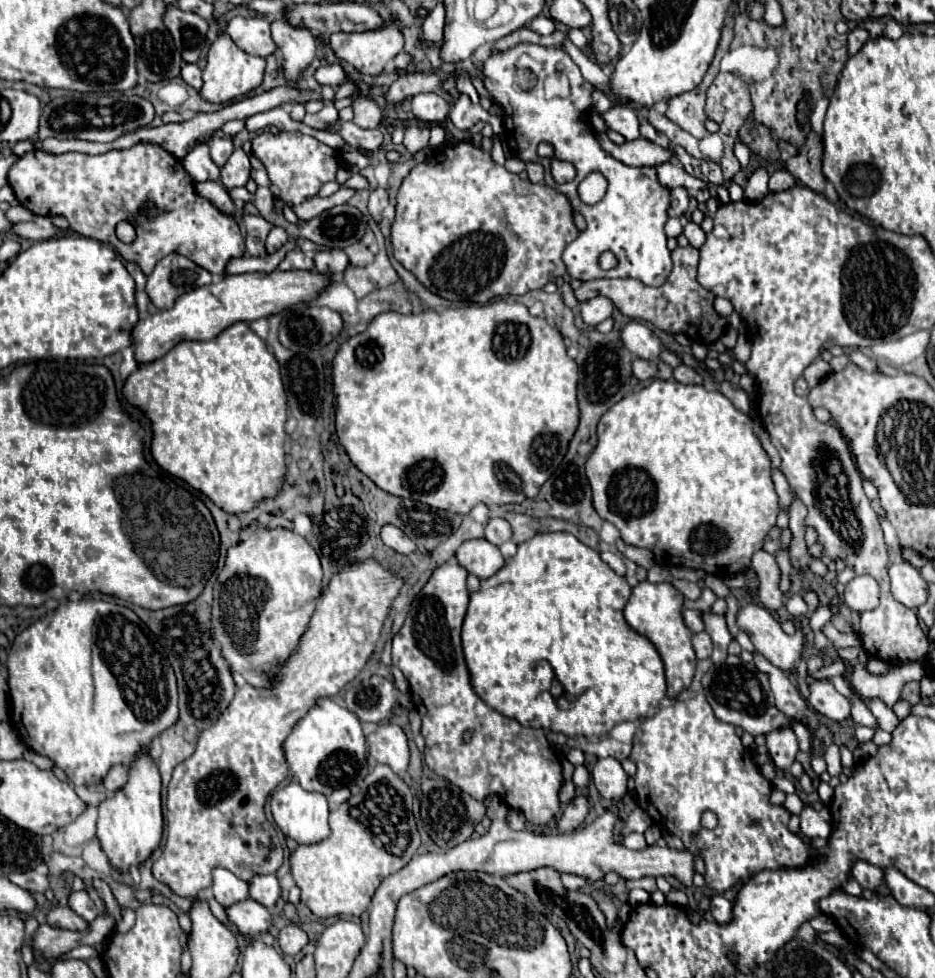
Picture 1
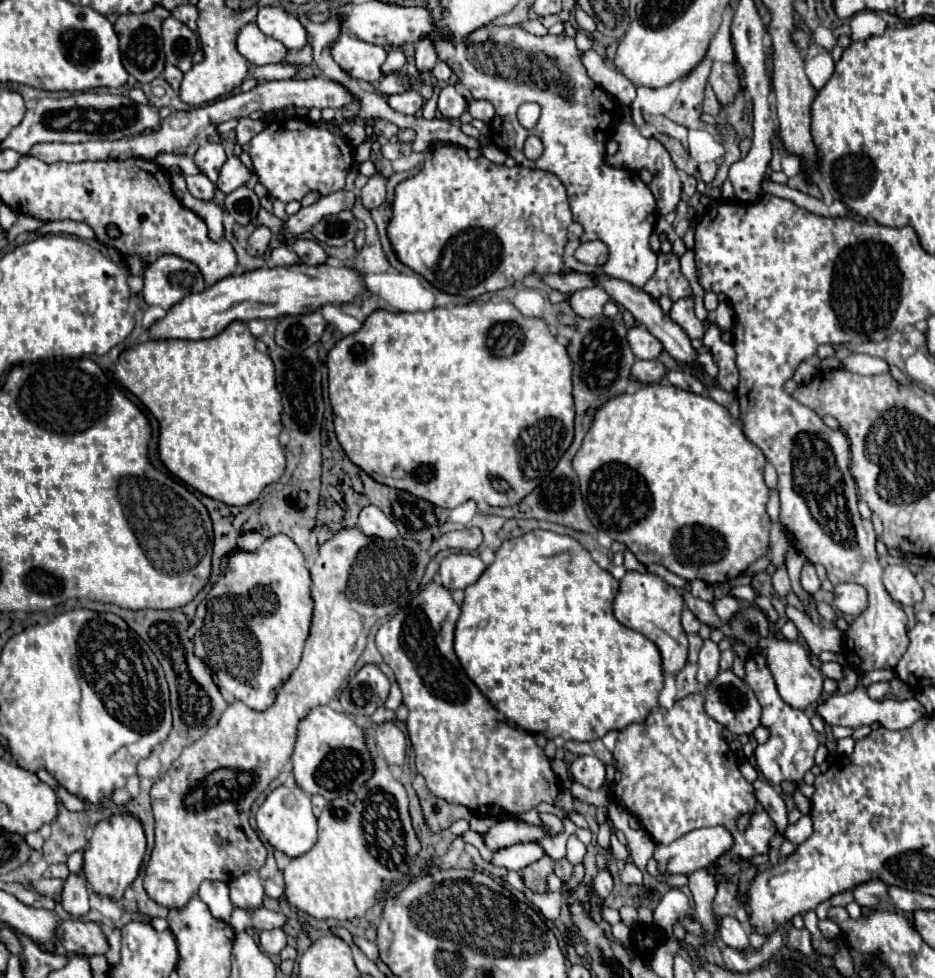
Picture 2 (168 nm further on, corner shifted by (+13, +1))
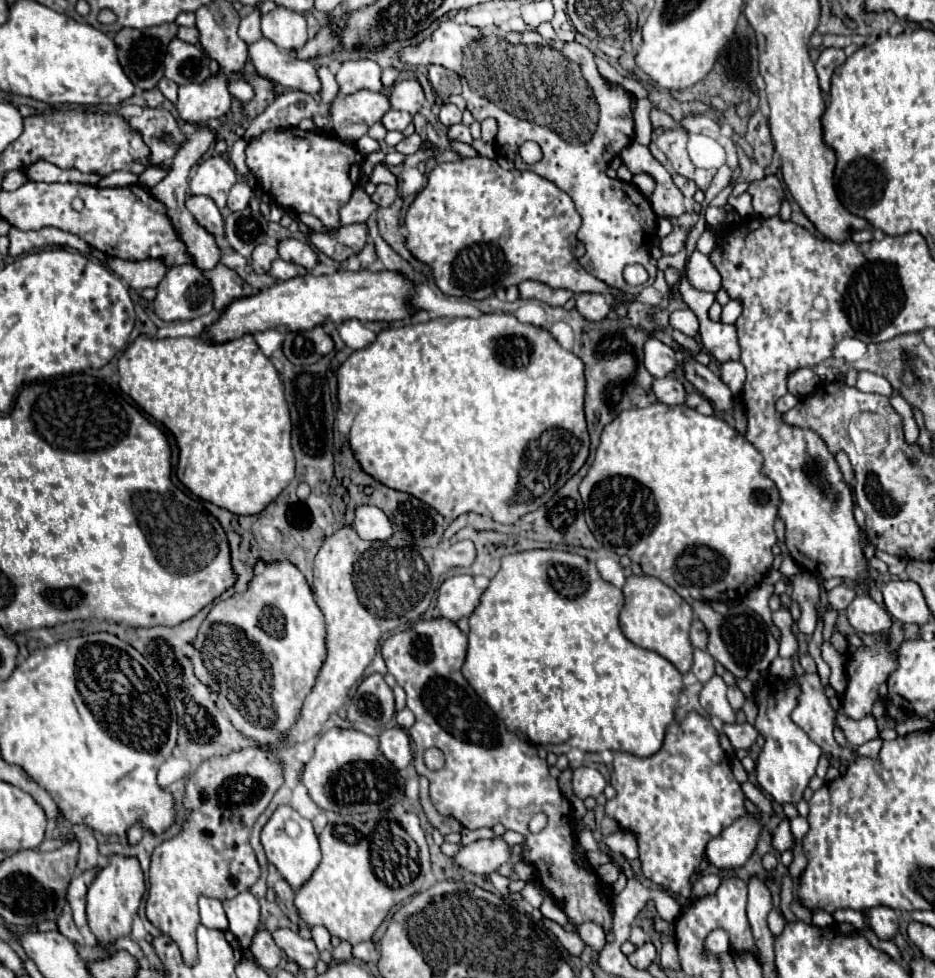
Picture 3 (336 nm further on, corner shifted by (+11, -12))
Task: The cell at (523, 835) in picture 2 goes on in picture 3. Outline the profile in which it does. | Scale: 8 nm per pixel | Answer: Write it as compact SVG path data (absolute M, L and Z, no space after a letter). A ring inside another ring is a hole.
M496 837L496 839L480 839L476 843L460 847L460 851L452 857L452 861L476 875L490 875L498 871L502 863L510 859L508 845Z

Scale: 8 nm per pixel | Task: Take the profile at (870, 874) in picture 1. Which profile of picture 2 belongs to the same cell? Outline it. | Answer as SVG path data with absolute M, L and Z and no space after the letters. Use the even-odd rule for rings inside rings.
M868 880L860 886L854 886L852 888L852 894L854 894L854 900L860 904L860 906L876 906L882 898L882 894L886 896L886 884L882 880Z

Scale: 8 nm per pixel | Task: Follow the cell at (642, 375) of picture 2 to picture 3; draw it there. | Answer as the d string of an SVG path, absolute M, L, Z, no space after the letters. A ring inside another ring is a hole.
M664 377L664 379L654 379L652 391L658 401L666 405L682 405L686 401L686 389L678 379Z

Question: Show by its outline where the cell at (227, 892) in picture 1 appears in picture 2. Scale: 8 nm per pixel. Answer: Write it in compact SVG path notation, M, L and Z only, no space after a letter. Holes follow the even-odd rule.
M204 880L200 884L200 900L210 908L212 916L218 920L228 920L232 914L232 900L230 900L230 888L226 882L214 882L214 880Z

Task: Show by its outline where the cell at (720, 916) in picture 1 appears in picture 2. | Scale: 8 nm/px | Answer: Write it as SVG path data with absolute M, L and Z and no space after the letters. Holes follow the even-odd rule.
M724 916L718 924L720 928L720 938L726 946L732 946L736 950L746 950L750 948L748 942L748 932L744 930L744 926L734 918L734 916Z

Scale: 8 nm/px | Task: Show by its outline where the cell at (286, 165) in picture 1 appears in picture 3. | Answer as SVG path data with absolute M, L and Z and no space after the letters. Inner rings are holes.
M270 129L248 143L246 155L250 171L276 205L286 211L314 215L328 231L340 227L338 211L348 203L360 179L362 155L354 147L318 131L300 135Z

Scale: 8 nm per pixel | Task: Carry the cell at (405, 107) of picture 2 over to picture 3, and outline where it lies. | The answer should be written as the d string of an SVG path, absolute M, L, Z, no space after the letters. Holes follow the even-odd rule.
M390 109L390 111L382 117L382 125L384 125L388 131L404 131L408 123L412 123L412 115L406 115L406 111Z

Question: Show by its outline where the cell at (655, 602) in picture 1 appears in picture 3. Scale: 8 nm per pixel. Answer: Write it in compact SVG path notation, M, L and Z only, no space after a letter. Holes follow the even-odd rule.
M630 575L622 591L626 597L626 605L620 613L622 633L634 645L650 649L668 659L670 663L674 663L680 673L688 673L692 667L692 651L694 651L688 637L694 619L692 607L672 587L666 587L660 579L650 575Z

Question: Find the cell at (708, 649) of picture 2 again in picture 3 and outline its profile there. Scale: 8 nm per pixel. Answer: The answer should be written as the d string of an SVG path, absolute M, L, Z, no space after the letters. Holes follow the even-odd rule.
M714 675L708 683L704 683L700 693L700 705L710 717L718 717L722 723L736 721L736 713L726 699L726 683L718 675Z

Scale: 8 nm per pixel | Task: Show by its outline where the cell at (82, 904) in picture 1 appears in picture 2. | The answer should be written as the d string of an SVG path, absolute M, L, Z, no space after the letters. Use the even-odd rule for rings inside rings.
M70 874L66 878L60 904L74 918L80 918L90 910L90 906L88 906L88 888L86 888L86 882L80 876Z

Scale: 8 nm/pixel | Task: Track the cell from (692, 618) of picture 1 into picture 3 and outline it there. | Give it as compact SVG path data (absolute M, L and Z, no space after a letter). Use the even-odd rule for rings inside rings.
M694 619L694 623L692 623L692 629L690 629L690 641L692 641L692 645L696 647L696 649L706 649L706 645L708 645L708 631L706 631L706 627L698 621L698 619Z

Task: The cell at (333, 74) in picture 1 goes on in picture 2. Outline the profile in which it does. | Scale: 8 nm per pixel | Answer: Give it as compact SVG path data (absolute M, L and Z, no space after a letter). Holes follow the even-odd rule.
M278 62L278 64L266 64L260 68L254 68L254 78L258 82L262 80L286 80L294 78L298 74L298 68L288 62Z

